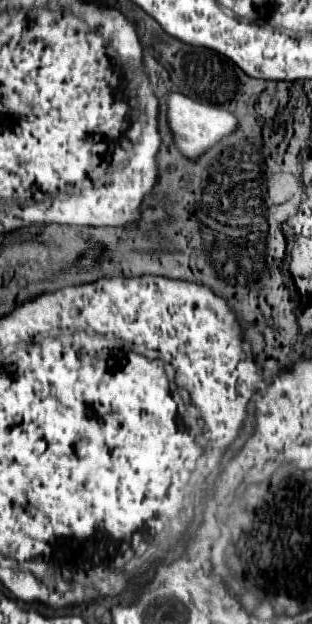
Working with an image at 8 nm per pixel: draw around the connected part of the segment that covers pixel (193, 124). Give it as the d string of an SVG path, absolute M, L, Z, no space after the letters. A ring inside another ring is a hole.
M184 94L168 96L168 122L174 132L178 148L184 152L184 156L188 156L192 160L196 160L200 154L204 154L208 148L212 148L218 140L222 140L224 134L230 134L238 126L236 118L230 112L208 106L208 104L194 102L194 100L186 98Z

